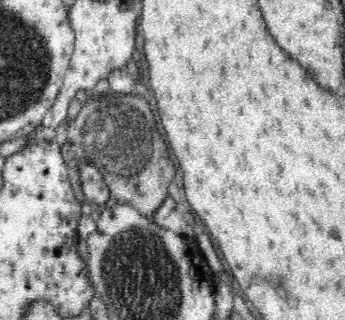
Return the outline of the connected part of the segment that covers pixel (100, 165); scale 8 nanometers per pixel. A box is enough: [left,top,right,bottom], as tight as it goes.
[61,80,175,217]

